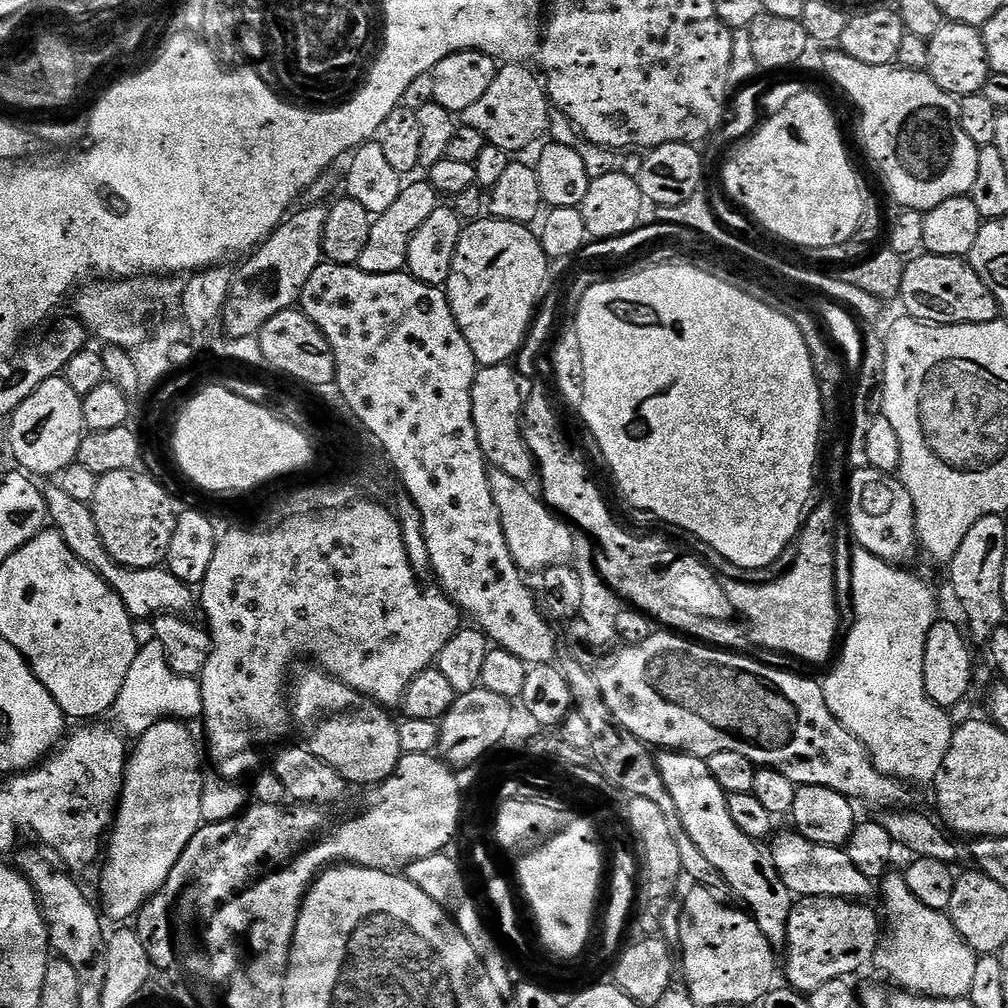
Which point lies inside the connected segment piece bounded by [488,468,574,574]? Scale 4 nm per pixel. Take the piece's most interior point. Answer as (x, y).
(538, 538)

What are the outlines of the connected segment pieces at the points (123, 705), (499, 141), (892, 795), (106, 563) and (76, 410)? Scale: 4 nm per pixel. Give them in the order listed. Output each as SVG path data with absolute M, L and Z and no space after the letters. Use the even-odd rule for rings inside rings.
M156 640L150 642L150 646L137 647L134 666L130 666L130 674L126 674L126 682L122 682L122 690L118 690L116 699L114 717L116 716L115 723L119 731L129 737L139 738L159 720L193 722L192 720L199 721L203 715L199 679L174 674L174 670L170 670L168 659L164 657L162 646Z
M508 62L497 71L494 82L486 89L486 94L459 113L461 125L470 130L478 130L487 143L498 146L510 154L528 148L548 131L548 110L550 101L541 77L520 62Z
M672 630L653 631L650 638L621 649L599 673L602 698L606 698L606 706L610 706L610 714L614 714L617 722L645 744L660 750L689 752L701 758L722 750L734 750L734 754L750 758L754 765L786 774L786 778L798 786L833 788L853 802L865 800L868 804L877 804L880 810L896 810L907 805L904 803L908 800L909 789L905 781L882 774L872 765L866 746L830 714L823 687L817 681L815 684L804 676L759 664L744 656L748 654L721 650Z
M59 486L47 489L44 497L48 503L51 527L60 533L66 546L70 546L70 550L83 564L93 568L116 591L132 617L136 620L147 620L161 614L191 613L192 604L194 608L193 589L178 578L174 578L174 574L170 574L167 567L127 568L114 562L114 558L110 558L106 546L102 546L102 538L98 534L98 526L94 522L94 514L89 505L68 497L66 490L62 490Z
M63 375L50 378L18 406L18 410L10 418L8 428L8 444L12 447L12 456L19 467L33 477L59 477L66 466L77 463L76 455L82 446L82 438L86 435L82 418L83 399L74 394L70 382Z

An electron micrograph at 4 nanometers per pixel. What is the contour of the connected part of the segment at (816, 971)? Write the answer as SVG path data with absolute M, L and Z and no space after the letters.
M805 896L803 898L797 899L792 905L790 910L790 922L788 923L788 929L786 930L786 938L788 943L786 945L786 953L788 952L788 957L783 957L782 960L782 972L788 975L787 983L791 987L795 988L797 992L809 993L814 990L818 990L818 986L824 985L825 982L834 982L834 978L848 978L853 974L851 972L856 972L859 968L864 968L873 963L876 950L880 947L882 943L882 920L878 915L876 917L876 912L872 908L867 908L869 905L867 903L858 900L843 900L842 898L834 898L833 896Z

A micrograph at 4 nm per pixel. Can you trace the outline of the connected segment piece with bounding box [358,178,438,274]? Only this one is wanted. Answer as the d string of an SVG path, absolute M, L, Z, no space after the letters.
M420 178L417 184L405 183L390 210L373 219L370 238L366 241L366 250L362 250L358 267L366 274L394 274L405 271L410 238L416 233L418 226L422 226L422 222L426 222L426 218L434 214L437 207L437 190L427 179Z

